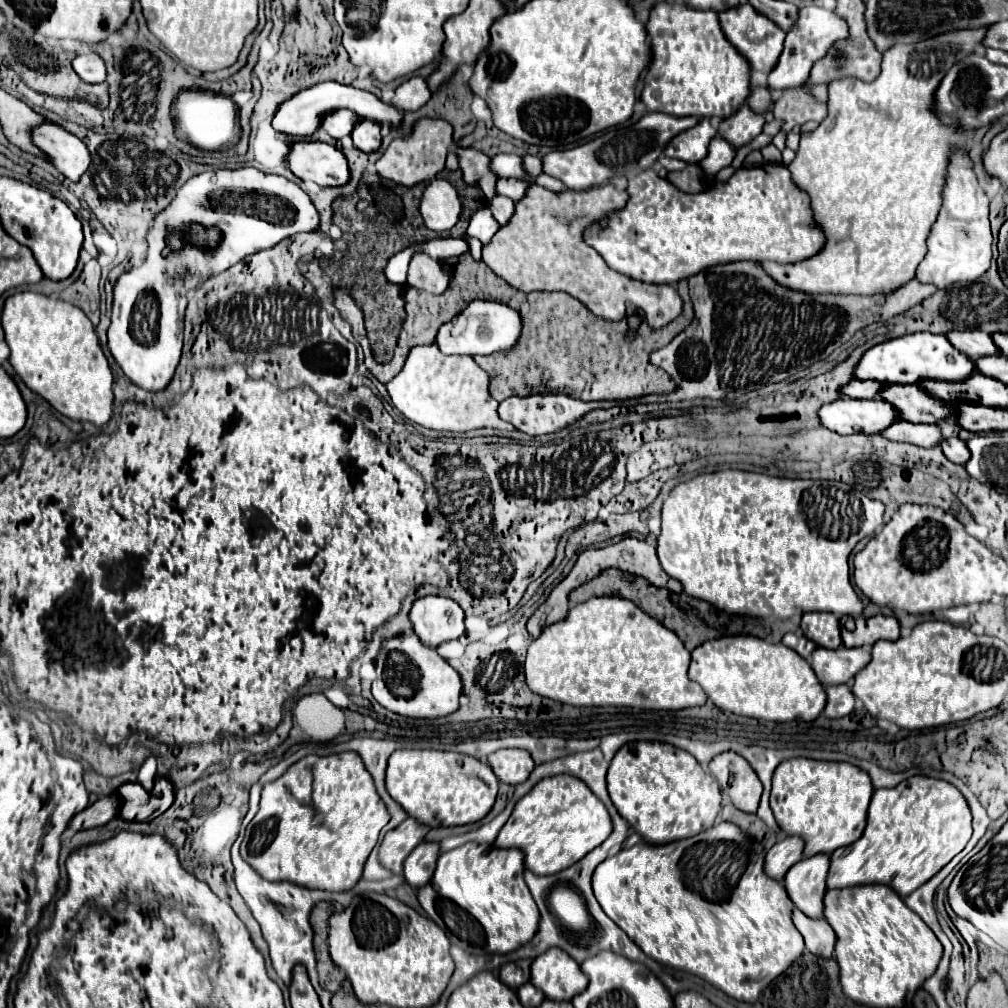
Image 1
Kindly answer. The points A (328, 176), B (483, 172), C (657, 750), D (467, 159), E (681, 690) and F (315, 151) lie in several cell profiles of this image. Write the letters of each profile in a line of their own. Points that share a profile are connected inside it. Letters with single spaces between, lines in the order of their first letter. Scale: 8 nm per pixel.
A F
B D
C
E

